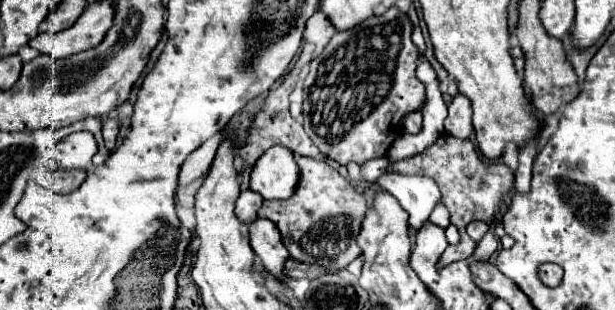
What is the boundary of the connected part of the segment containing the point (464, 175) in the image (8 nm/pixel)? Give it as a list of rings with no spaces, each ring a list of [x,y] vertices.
[[[451,134],[439,136],[439,140],[427,148],[421,154],[415,154],[405,160],[391,162],[387,166],[387,174],[407,174],[407,176],[429,176],[437,182],[441,190],[441,202],[451,214],[451,224],[459,228],[461,242],[457,246],[449,246],[445,258],[441,264],[449,264],[461,258],[471,258],[475,252],[475,242],[467,236],[465,228],[473,220],[483,220],[491,224],[495,220],[495,212],[499,210],[499,196],[511,192],[515,188],[515,174],[509,166],[505,164],[485,164],[483,158],[477,156],[473,144],[469,140],[459,140]]]

